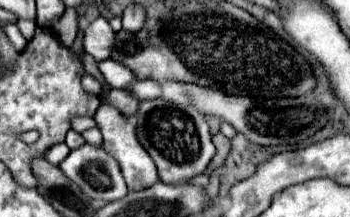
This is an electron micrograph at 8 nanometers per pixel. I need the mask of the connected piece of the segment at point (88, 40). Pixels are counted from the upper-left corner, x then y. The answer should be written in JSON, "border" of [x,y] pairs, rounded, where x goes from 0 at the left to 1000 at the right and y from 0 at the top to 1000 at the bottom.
{"border":[[[280,78],[246,143],[240,143],[240,235],[263,253],[274,281],[297,281],[320,253],[331,152],[309,115],[297,78]]]}

